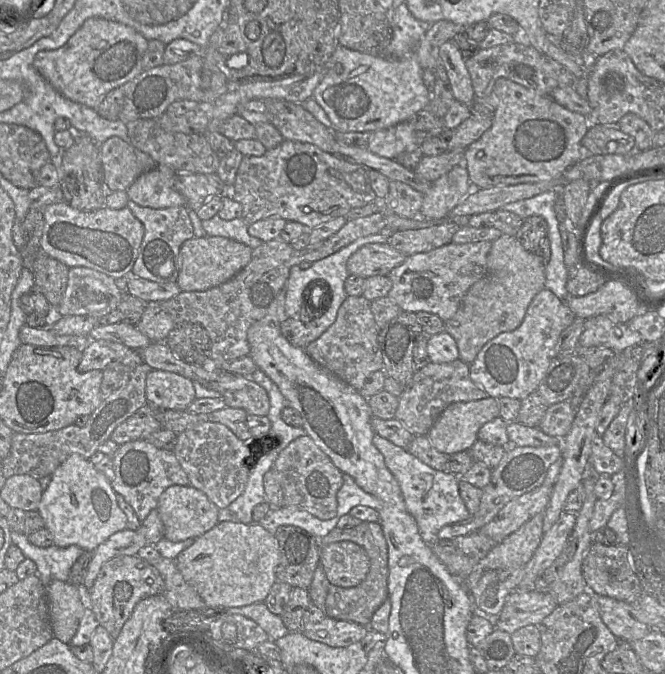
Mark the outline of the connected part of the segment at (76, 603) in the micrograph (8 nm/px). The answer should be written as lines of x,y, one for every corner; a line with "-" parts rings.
53,580
45,590
53,636
70,645
85,610
79,588
70,582

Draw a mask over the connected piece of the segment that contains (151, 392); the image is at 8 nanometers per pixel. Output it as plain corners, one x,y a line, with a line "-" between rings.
151,370
146,379
147,404
163,410
186,411
196,399
193,381
177,373

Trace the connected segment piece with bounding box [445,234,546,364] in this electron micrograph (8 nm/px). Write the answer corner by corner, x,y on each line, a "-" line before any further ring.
502,234
494,240
486,274
467,291
455,315
445,321
445,331
455,340
459,358
471,364
488,341
518,328
531,301
545,286
546,266
535,252
525,249
518,237

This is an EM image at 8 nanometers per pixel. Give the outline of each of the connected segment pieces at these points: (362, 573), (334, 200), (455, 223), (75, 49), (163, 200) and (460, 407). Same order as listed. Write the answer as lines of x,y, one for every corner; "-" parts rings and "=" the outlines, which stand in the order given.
340,541
322,546
320,564
328,581
342,588
362,583
370,569
370,560
363,547
352,541
=
284,139
278,146
268,149
262,156
244,156
229,189
230,197
243,208
242,218
249,225
269,217
280,217
287,222
299,222
311,230
334,218
346,216
355,208
366,206
377,200
372,189
368,171
317,146
=
452,219
427,228
396,231
389,235
387,243
404,255
429,252
452,242
453,235
465,219
=
91,17
62,47
38,52
33,66
61,95
96,110
108,92
132,81
144,71
142,57
147,46
148,40
133,28
112,20
=
166,165
141,173
126,190
129,200
153,209
185,206
184,197
175,189
177,172
=
487,397
450,404
436,419
427,438
447,455
469,450
478,439
478,430
485,423
500,417
495,398

